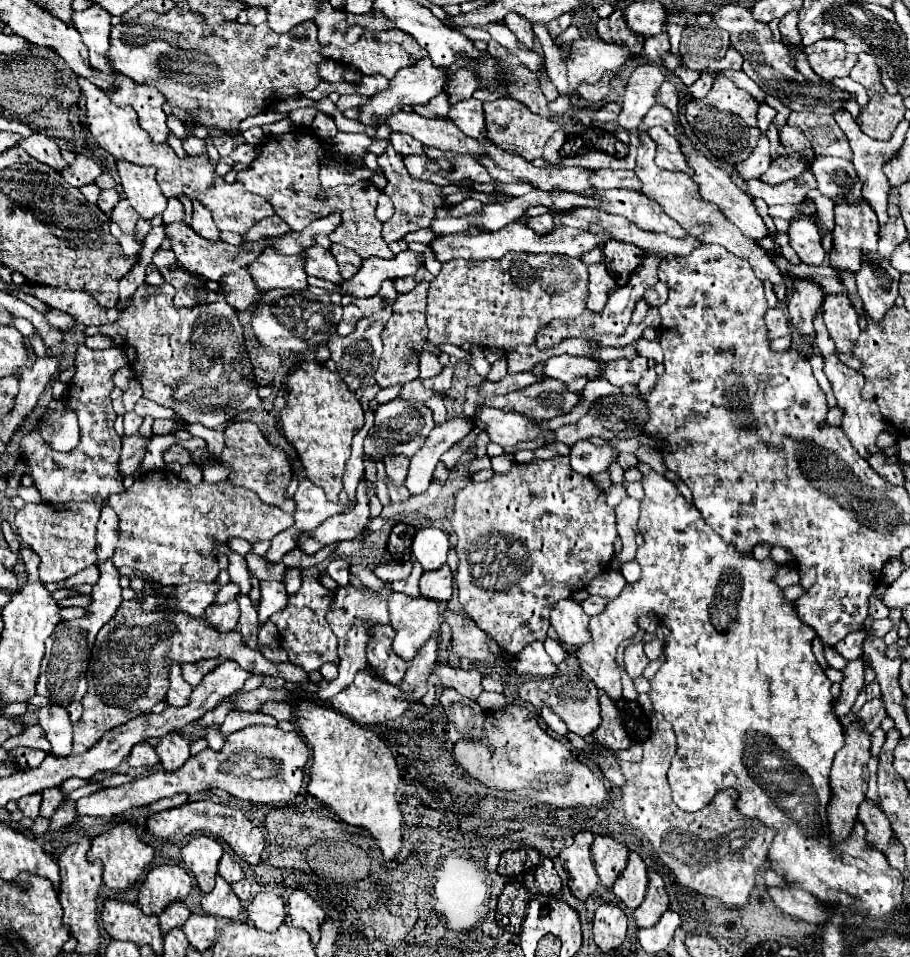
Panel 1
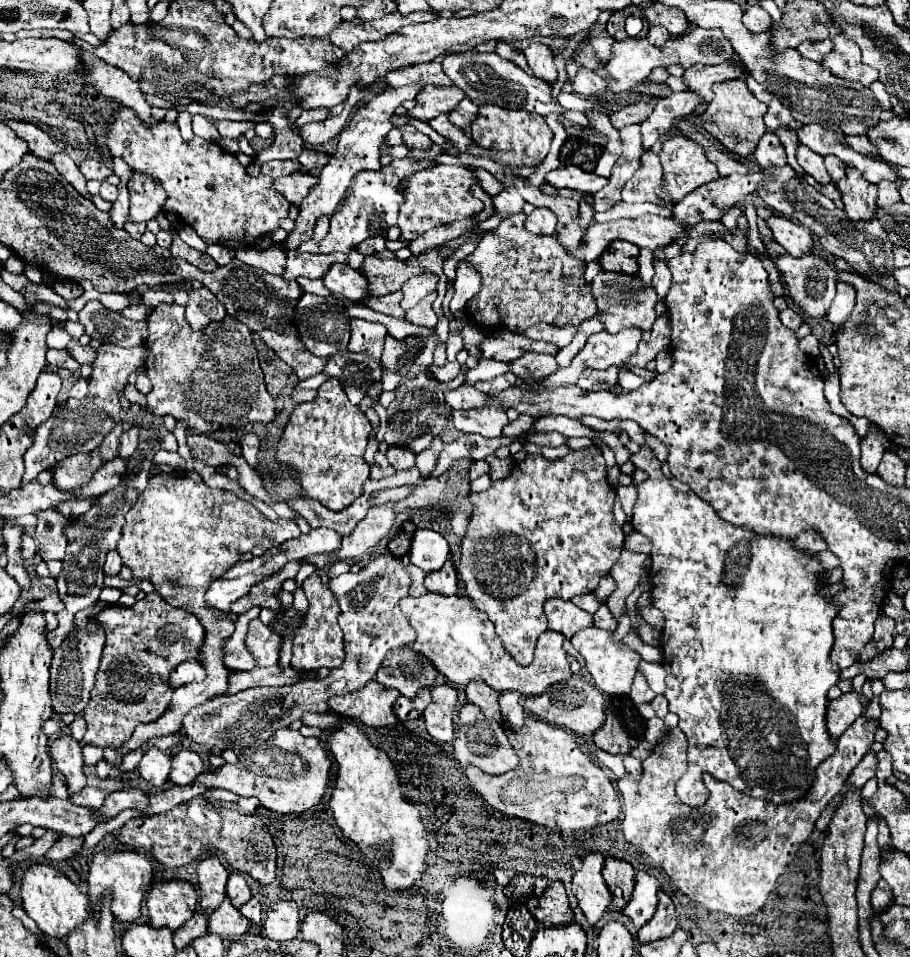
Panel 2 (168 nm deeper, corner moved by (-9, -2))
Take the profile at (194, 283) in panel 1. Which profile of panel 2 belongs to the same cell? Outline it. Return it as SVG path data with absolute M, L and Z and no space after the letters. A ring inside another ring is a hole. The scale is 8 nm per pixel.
M198 288L188 292L188 306L186 306L186 320L194 330L200 330L212 320L222 320L226 316L224 306L216 300L216 296L208 288Z

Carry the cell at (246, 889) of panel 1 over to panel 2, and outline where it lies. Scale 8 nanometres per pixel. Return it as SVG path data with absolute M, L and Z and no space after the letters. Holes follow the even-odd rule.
M250 898L246 904L242 904L242 908L240 908L240 912L250 920L250 922L254 922L254 924L260 924L260 912L262 912L262 908L260 908L260 904L258 904L258 900L256 898Z

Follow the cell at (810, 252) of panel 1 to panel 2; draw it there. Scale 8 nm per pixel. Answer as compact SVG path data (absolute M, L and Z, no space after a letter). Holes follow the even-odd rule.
M784 216L770 218L768 226L772 228L776 242L780 246L784 246L790 256L800 258L804 254L812 254L814 236L808 228L800 226L798 222L792 222L790 218L784 218Z

